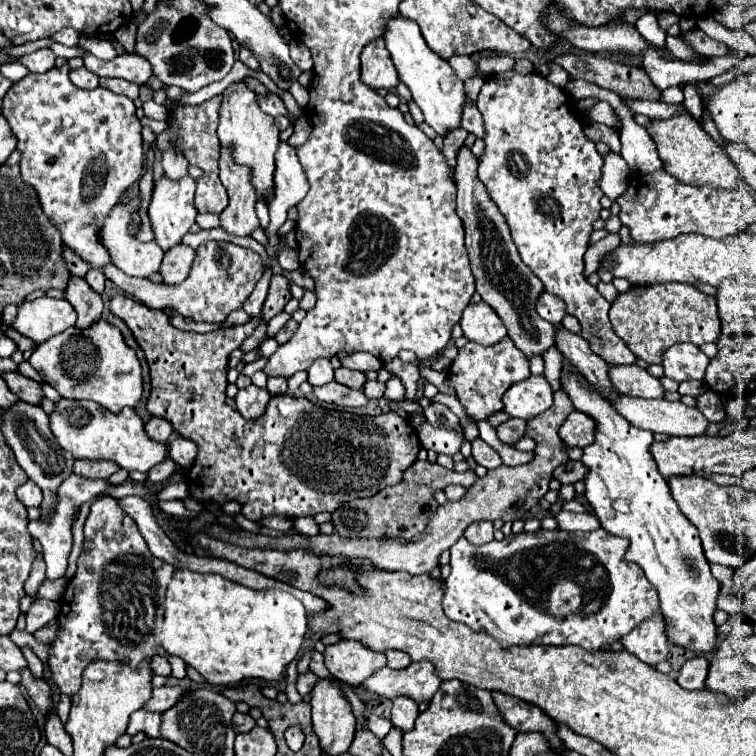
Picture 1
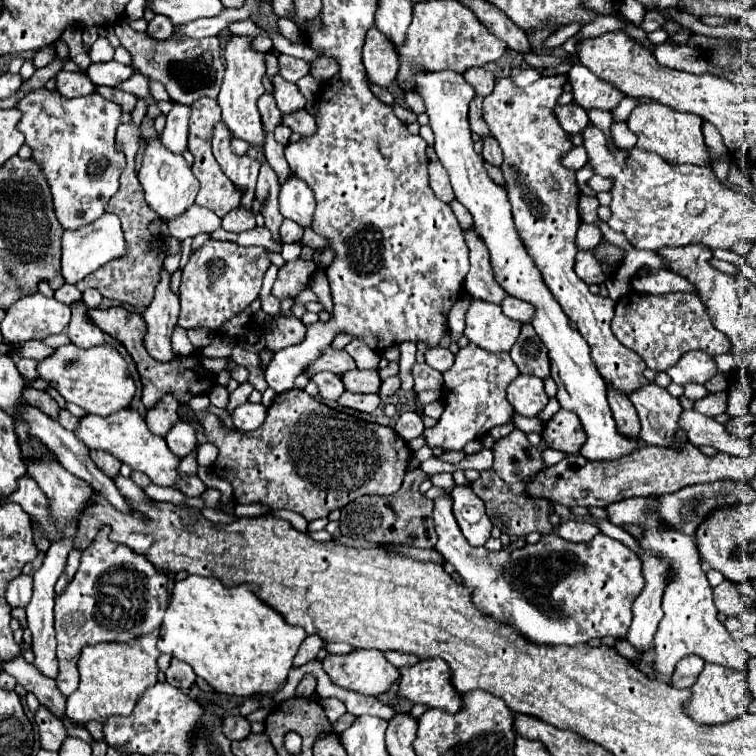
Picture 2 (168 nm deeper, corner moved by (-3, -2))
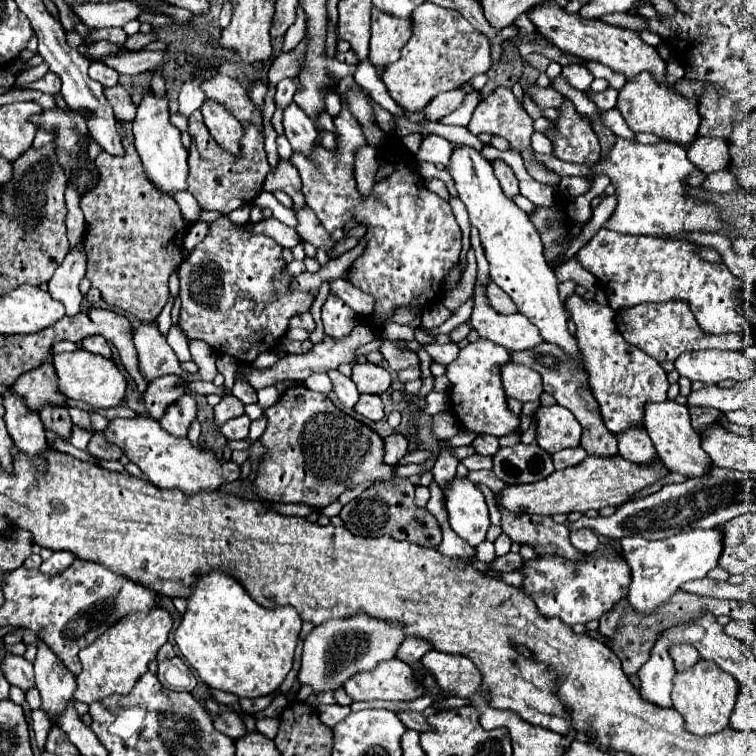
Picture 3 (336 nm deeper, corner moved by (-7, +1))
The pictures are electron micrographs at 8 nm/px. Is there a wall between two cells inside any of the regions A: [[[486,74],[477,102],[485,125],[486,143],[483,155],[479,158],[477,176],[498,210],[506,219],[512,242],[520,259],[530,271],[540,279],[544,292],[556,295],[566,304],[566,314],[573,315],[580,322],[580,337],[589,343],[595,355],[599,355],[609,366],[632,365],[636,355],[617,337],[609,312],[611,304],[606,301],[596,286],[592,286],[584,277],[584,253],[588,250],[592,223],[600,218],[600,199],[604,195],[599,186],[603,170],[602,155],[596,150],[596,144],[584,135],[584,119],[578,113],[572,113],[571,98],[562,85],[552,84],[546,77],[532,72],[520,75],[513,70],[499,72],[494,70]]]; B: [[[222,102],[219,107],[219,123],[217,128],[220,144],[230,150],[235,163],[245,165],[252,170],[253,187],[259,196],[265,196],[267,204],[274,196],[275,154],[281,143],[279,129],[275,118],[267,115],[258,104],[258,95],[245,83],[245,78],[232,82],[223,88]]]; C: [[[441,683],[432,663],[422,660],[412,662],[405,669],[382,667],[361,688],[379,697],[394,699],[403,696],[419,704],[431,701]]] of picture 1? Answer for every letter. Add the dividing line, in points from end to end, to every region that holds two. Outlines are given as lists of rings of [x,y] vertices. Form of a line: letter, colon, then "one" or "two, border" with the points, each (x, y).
A: one
B: one
C: one

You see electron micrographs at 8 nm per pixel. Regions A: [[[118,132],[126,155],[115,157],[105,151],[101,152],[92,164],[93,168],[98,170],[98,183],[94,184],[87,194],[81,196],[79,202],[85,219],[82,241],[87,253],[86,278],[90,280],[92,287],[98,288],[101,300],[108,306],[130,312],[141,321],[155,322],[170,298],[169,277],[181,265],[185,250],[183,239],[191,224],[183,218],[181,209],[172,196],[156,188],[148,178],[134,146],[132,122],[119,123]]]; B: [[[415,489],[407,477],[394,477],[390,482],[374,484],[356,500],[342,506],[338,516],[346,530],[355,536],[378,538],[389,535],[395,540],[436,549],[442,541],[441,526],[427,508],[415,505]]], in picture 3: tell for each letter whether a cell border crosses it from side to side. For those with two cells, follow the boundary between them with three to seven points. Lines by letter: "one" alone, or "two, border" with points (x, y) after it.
A: one
B: one

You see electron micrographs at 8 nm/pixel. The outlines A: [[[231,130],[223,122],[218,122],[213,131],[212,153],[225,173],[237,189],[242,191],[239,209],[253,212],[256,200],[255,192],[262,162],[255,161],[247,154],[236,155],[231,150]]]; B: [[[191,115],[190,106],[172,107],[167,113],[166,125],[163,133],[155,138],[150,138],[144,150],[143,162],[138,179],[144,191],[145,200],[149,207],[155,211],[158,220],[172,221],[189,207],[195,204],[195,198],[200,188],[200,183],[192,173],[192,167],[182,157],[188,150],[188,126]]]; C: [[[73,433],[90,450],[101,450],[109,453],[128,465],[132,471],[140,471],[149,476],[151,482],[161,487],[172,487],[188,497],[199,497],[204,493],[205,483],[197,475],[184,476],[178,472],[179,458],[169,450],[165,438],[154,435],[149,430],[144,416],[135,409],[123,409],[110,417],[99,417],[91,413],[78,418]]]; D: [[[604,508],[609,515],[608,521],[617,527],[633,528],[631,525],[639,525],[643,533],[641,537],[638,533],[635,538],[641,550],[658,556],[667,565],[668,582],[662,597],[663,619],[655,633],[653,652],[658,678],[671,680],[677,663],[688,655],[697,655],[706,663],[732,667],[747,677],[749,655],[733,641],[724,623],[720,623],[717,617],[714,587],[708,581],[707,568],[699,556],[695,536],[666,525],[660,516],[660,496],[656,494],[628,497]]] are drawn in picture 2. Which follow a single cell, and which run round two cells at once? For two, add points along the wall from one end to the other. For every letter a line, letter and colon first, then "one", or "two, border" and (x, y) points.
A: one
B: two, border (157, 137), (165, 148), (181, 156)
C: one
D: one

